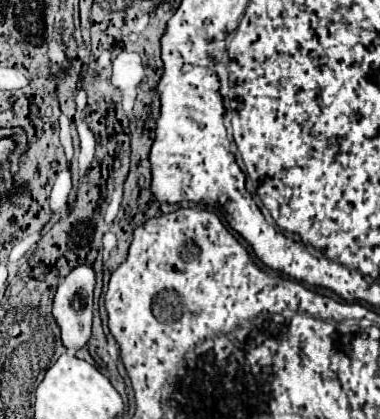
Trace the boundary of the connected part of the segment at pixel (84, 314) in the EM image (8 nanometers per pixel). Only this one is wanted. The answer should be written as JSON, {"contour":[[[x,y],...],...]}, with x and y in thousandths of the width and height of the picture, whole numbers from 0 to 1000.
{"contour":[[[229,632],[197,637],[171,666],[161,666],[145,714],[139,714],[139,757],[161,790],[161,814],[171,833],[208,838],[229,823],[239,804],[239,752],[245,752],[245,685],[250,685],[250,652]]]}

